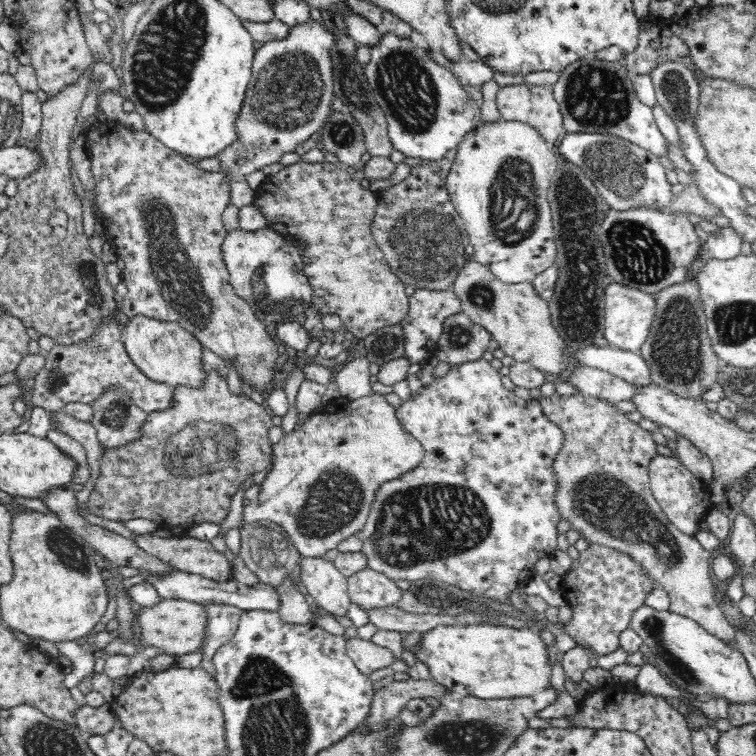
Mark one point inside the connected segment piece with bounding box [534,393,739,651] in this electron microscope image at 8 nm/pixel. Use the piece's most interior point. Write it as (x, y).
(603, 469)

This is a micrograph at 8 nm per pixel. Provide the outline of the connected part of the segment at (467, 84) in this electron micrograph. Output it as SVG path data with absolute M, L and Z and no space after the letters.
M430 51L431 60L434 60L437 64L442 64L451 70L458 83L476 99L476 101L482 103L481 86L494 78L494 72L482 62L468 62L463 60L458 65L452 65L448 63L442 55Z

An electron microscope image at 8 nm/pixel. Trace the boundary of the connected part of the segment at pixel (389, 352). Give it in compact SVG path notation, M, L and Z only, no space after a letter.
M400 323L375 330L364 342L367 359L378 366L405 354L404 329Z

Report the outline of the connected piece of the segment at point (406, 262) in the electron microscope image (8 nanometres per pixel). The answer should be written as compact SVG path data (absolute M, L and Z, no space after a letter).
M446 159L429 161L425 165L412 166L410 175L386 191L376 193L378 201L371 220L371 233L384 253L390 271L408 288L446 290L452 289L455 278L468 264L470 257L464 253L467 237L462 220L456 212L445 188L451 162Z

